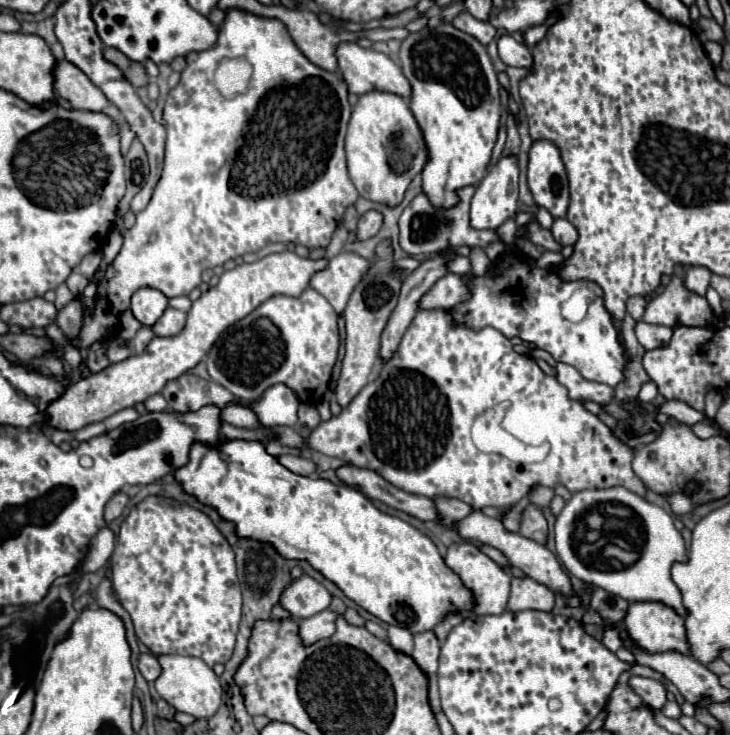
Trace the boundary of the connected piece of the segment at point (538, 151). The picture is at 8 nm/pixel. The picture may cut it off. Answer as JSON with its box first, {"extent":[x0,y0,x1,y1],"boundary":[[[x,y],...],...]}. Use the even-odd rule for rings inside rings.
{"extent":[529,139,569,217],"boundary":[[[547,139],[533,141],[529,149],[529,189],[539,207],[545,207],[553,217],[565,217],[569,205],[567,173],[561,151]]]}

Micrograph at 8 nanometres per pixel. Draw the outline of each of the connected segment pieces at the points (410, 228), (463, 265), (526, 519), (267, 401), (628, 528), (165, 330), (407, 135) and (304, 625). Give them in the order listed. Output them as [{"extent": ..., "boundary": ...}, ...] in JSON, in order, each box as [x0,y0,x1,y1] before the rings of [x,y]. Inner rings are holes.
[{"extent":[399,193,499,257],"boundary":[[[419,193],[401,213],[399,217],[399,245],[401,249],[415,257],[415,255],[431,255],[441,249],[445,249],[449,243],[459,247],[459,245],[471,245],[471,247],[481,247],[485,249],[489,243],[497,241],[499,235],[497,231],[477,231],[469,225],[469,199],[461,199],[457,207],[453,209],[435,209],[429,199]]]},{"extent":[449,257,471,273],"boundary":[[[455,257],[449,261],[449,271],[451,273],[471,273],[471,259],[469,257]]]},{"extent":[519,505,547,543],"boundary":[[[527,505],[527,509],[523,511],[523,521],[521,521],[521,529],[519,533],[523,537],[529,537],[537,543],[545,543],[547,539],[547,521],[541,513],[541,509],[537,505]]]},{"extent":[239,385,301,429],"boundary":[[[273,385],[271,389],[267,389],[267,393],[263,393],[263,397],[259,397],[259,401],[239,403],[247,405],[249,409],[255,409],[261,427],[271,429],[279,425],[297,425],[297,409],[301,401],[299,397],[295,397],[295,393],[291,393],[291,389],[287,389],[287,385]]]},{"extent":[555,487,687,617],"boundary":[[[611,487],[611,489],[601,489],[601,491],[577,491],[571,501],[565,503],[563,511],[559,513],[555,521],[555,549],[565,565],[565,569],[593,585],[601,587],[617,597],[623,597],[625,601],[659,601],[671,609],[675,609],[681,617],[687,615],[687,609],[681,605],[681,593],[677,585],[671,579],[671,567],[673,563],[687,561],[687,551],[681,533],[675,529],[673,519],[667,511],[661,507],[645,501],[643,497],[635,495],[633,491],[625,487]]]},{"extent":[151,307,187,337],"boundary":[[[167,307],[165,313],[161,315],[161,319],[155,325],[151,325],[151,331],[157,337],[173,337],[173,335],[177,335],[183,329],[185,319],[187,319],[187,315],[183,311]]]},{"extent":[345,91,427,207],"boundary":[[[371,91],[359,97],[357,105],[353,107],[349,131],[345,139],[347,151],[347,169],[353,185],[357,187],[359,195],[395,207],[401,203],[407,185],[415,175],[423,171],[427,161],[427,149],[421,135],[421,129],[409,109],[409,103],[393,93]],[[389,133],[391,145],[385,149],[385,135]]]},{"extent":[299,597,347,645],"boundary":[[[333,597],[331,605],[325,611],[321,611],[321,613],[309,617],[309,619],[303,619],[299,623],[299,633],[301,633],[303,643],[311,645],[319,639],[331,637],[335,633],[335,617],[343,615],[345,609],[347,609],[345,603],[339,597]]]}]

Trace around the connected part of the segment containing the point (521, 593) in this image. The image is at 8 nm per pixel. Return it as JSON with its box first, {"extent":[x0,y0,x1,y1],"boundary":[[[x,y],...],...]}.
{"extent":[509,577,555,611],"boundary":[[[513,577],[511,581],[511,597],[509,597],[509,611],[523,611],[523,609],[537,609],[537,611],[551,611],[555,603],[555,593],[543,585],[533,581],[531,577]]]}

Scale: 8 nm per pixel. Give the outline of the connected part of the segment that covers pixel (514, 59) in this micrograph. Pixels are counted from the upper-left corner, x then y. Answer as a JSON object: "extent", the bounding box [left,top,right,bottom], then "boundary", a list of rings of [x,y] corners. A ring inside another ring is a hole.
{"extent":[497,35,533,69],"boundary":[[[511,35],[499,37],[497,47],[499,47],[499,57],[505,65],[525,67],[525,69],[529,69],[533,65],[533,57],[531,57],[529,49],[523,43],[515,41]]]}

